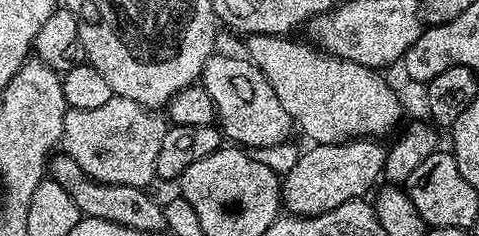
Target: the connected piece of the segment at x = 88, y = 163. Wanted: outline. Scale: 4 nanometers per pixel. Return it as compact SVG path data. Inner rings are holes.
M113 96L98 108L66 110L62 150L95 182L148 188L156 178L158 151L168 127L169 123L157 111Z

